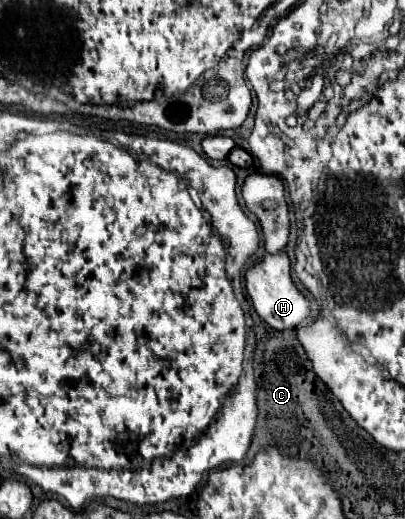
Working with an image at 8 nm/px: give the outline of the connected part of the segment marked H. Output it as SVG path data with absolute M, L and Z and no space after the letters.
M279 252L275 256L267 254L257 266L249 268L245 274L247 280L247 294L257 310L257 314L275 330L293 330L305 324L311 316L311 302L303 296L303 292L295 286L291 276L291 260L285 252Z

